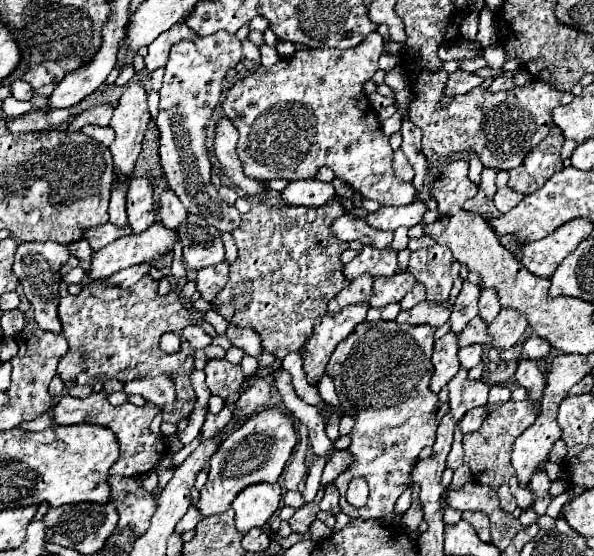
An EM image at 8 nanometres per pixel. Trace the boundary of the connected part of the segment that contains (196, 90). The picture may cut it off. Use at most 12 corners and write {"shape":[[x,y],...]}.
{"shape":[[236,34],[172,46],[156,116],[160,162],[190,214],[234,232],[218,198],[204,128]]}

